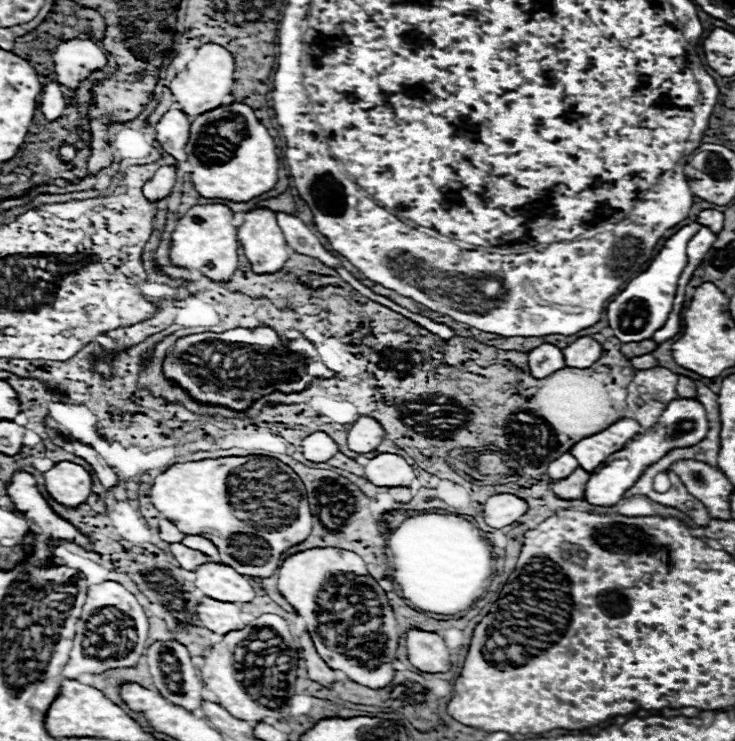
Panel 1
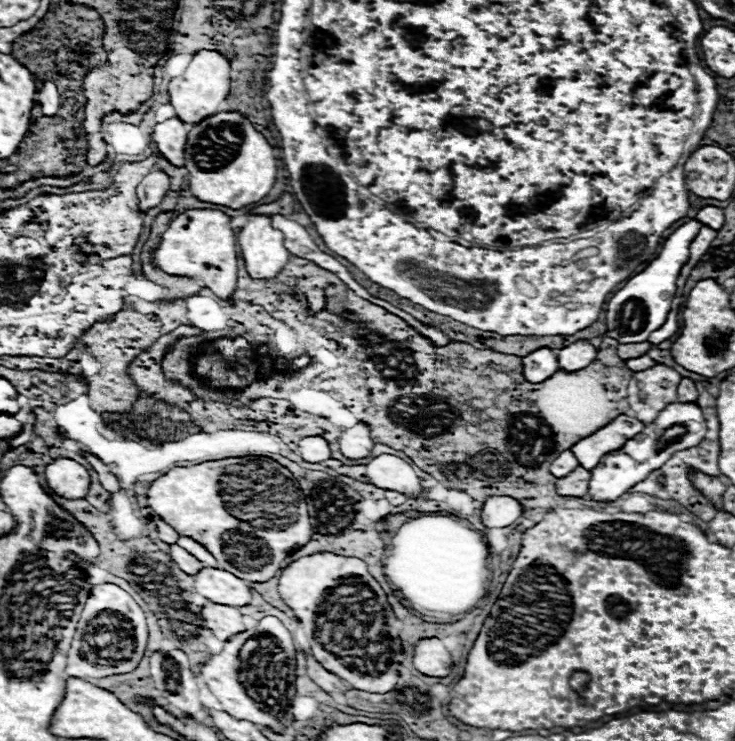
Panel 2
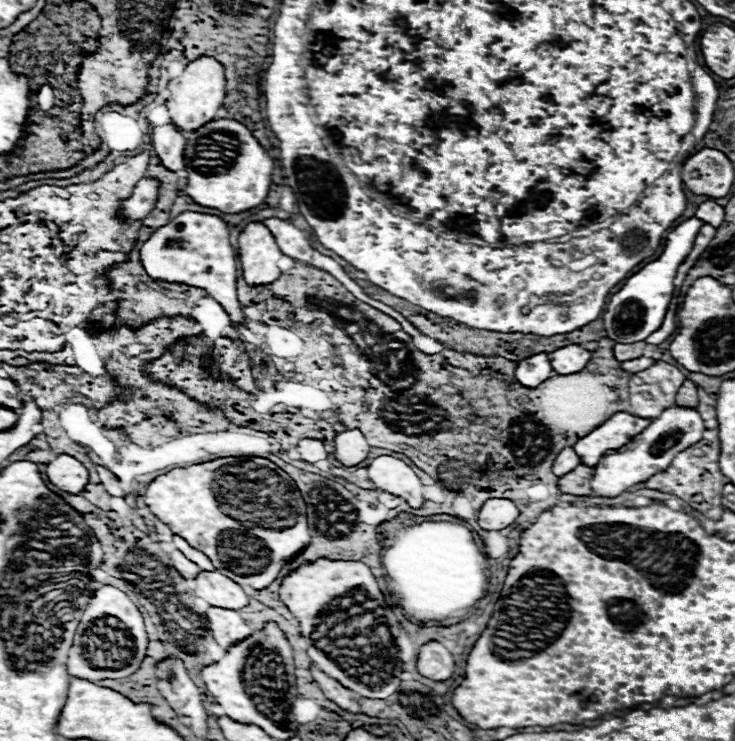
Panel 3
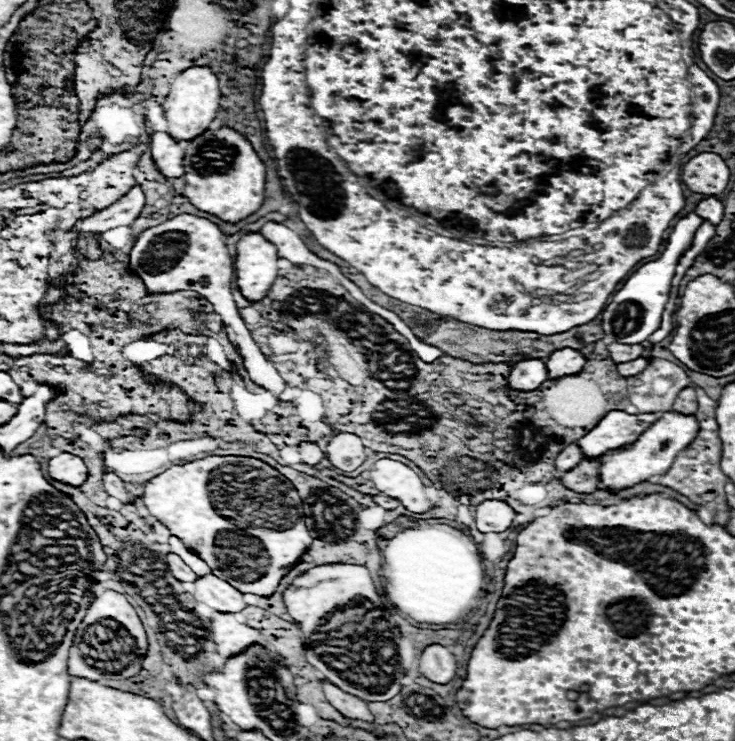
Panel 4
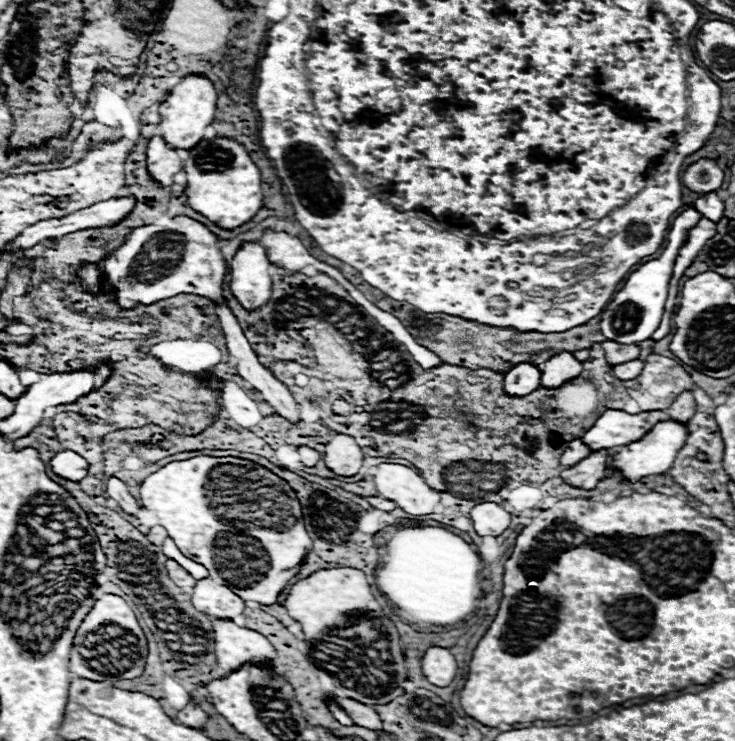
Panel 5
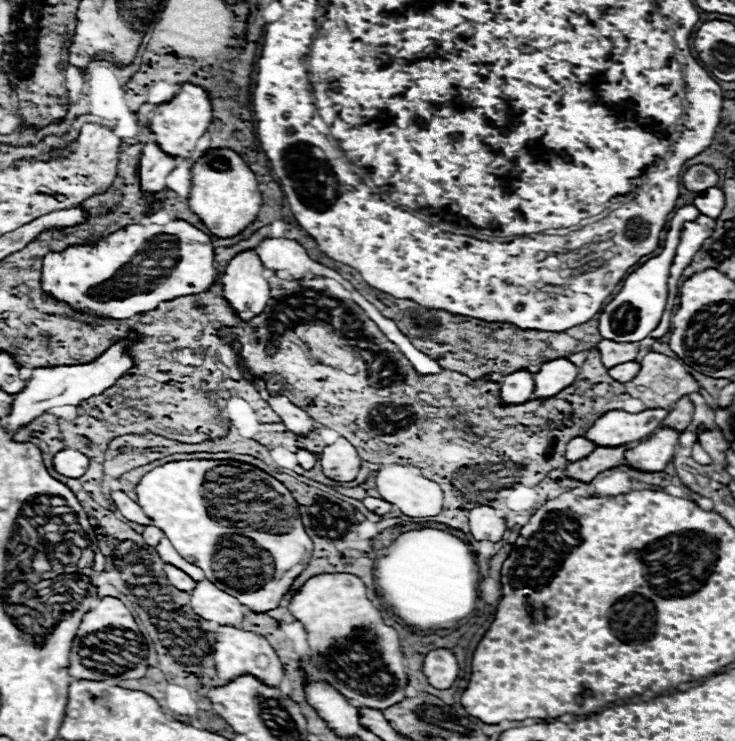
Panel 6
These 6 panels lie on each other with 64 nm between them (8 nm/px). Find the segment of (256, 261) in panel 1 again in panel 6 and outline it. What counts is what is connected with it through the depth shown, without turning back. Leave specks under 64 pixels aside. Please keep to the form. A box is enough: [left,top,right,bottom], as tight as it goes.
[220,252,270,322]

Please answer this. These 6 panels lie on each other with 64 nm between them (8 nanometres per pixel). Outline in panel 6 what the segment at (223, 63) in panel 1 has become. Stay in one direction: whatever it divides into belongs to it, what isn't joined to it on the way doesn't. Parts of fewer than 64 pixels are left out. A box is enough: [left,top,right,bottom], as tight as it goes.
[150,84,212,158]

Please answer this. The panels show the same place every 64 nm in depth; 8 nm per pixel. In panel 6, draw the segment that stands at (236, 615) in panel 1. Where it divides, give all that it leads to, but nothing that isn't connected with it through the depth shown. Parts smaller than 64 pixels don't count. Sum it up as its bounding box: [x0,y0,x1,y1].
[214,626,284,686]

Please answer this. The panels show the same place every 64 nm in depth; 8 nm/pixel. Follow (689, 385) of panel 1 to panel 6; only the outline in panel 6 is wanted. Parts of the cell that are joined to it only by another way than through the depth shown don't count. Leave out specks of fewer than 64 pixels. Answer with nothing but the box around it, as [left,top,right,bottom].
[662,396,694,432]

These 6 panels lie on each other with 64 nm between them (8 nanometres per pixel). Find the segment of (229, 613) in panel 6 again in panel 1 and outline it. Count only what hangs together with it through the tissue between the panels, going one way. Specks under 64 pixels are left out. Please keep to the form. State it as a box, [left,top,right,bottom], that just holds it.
[196,562,254,604]

